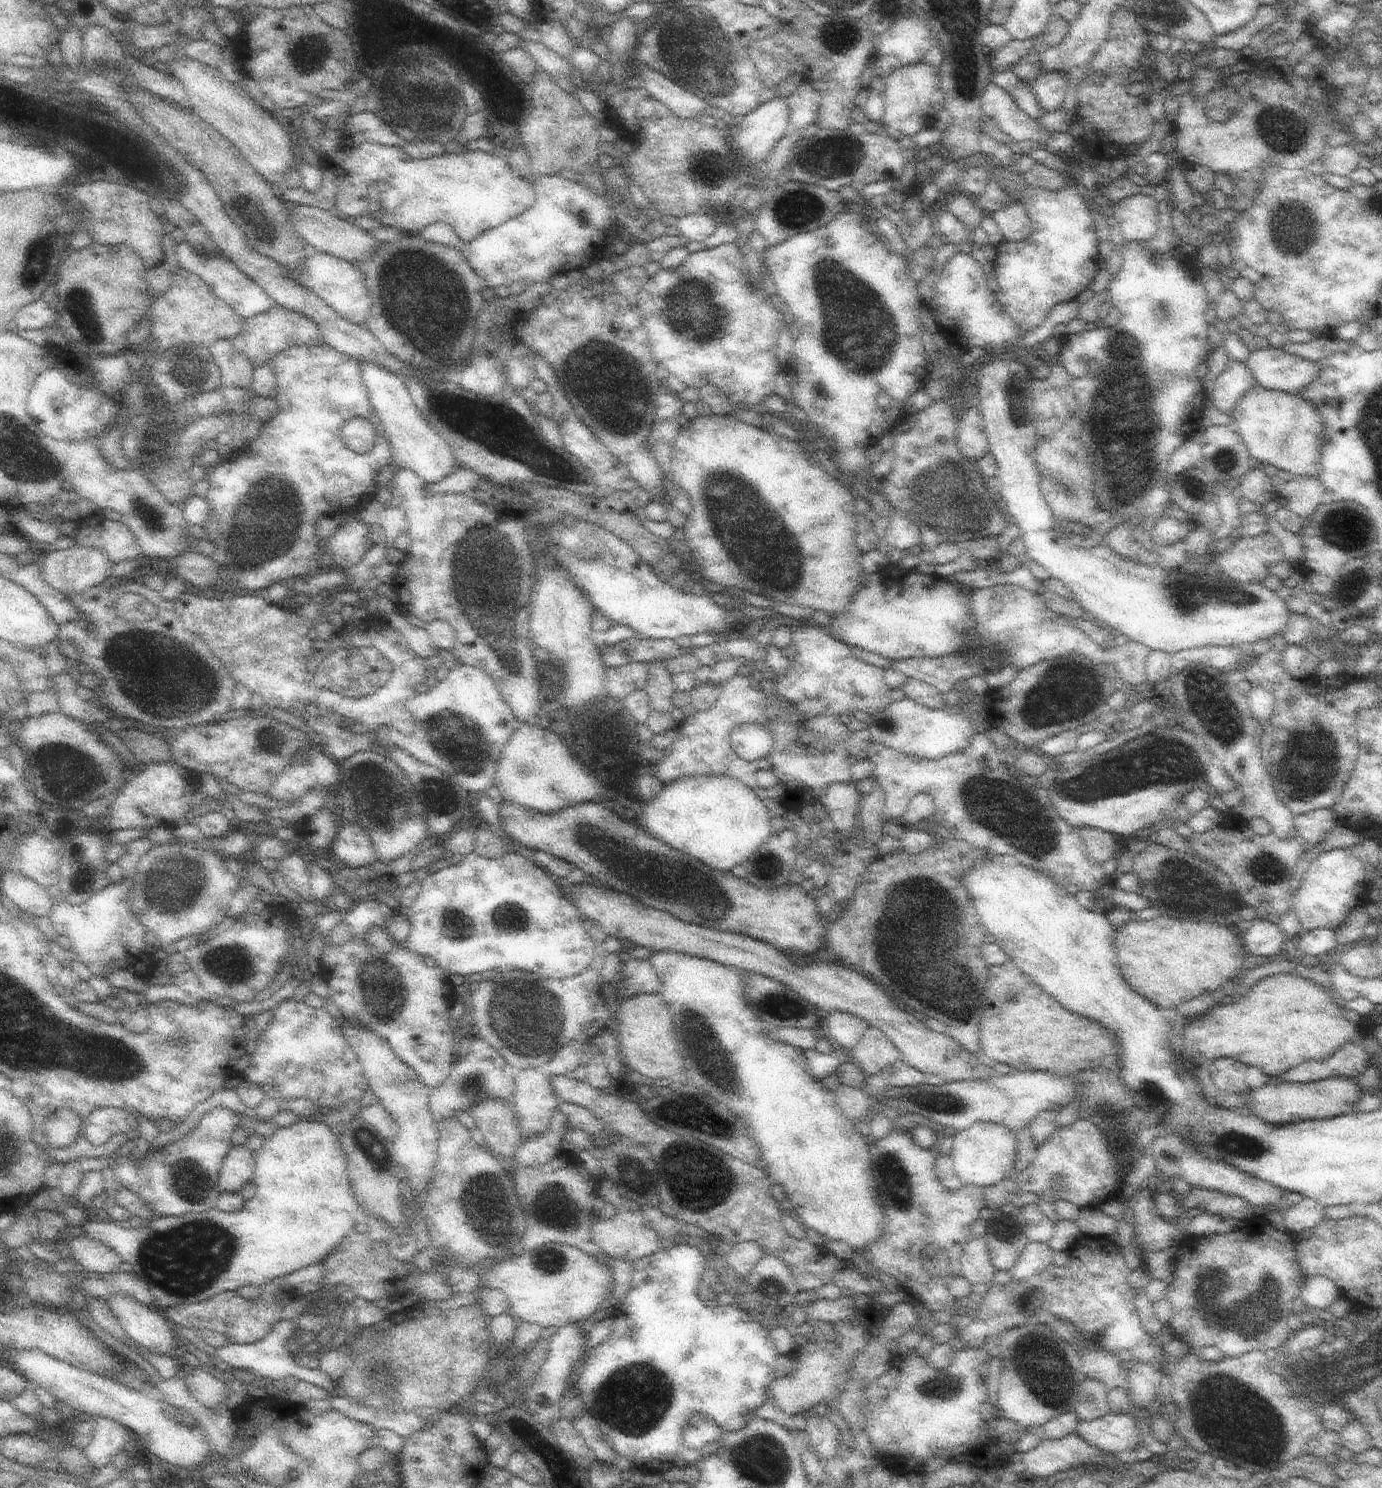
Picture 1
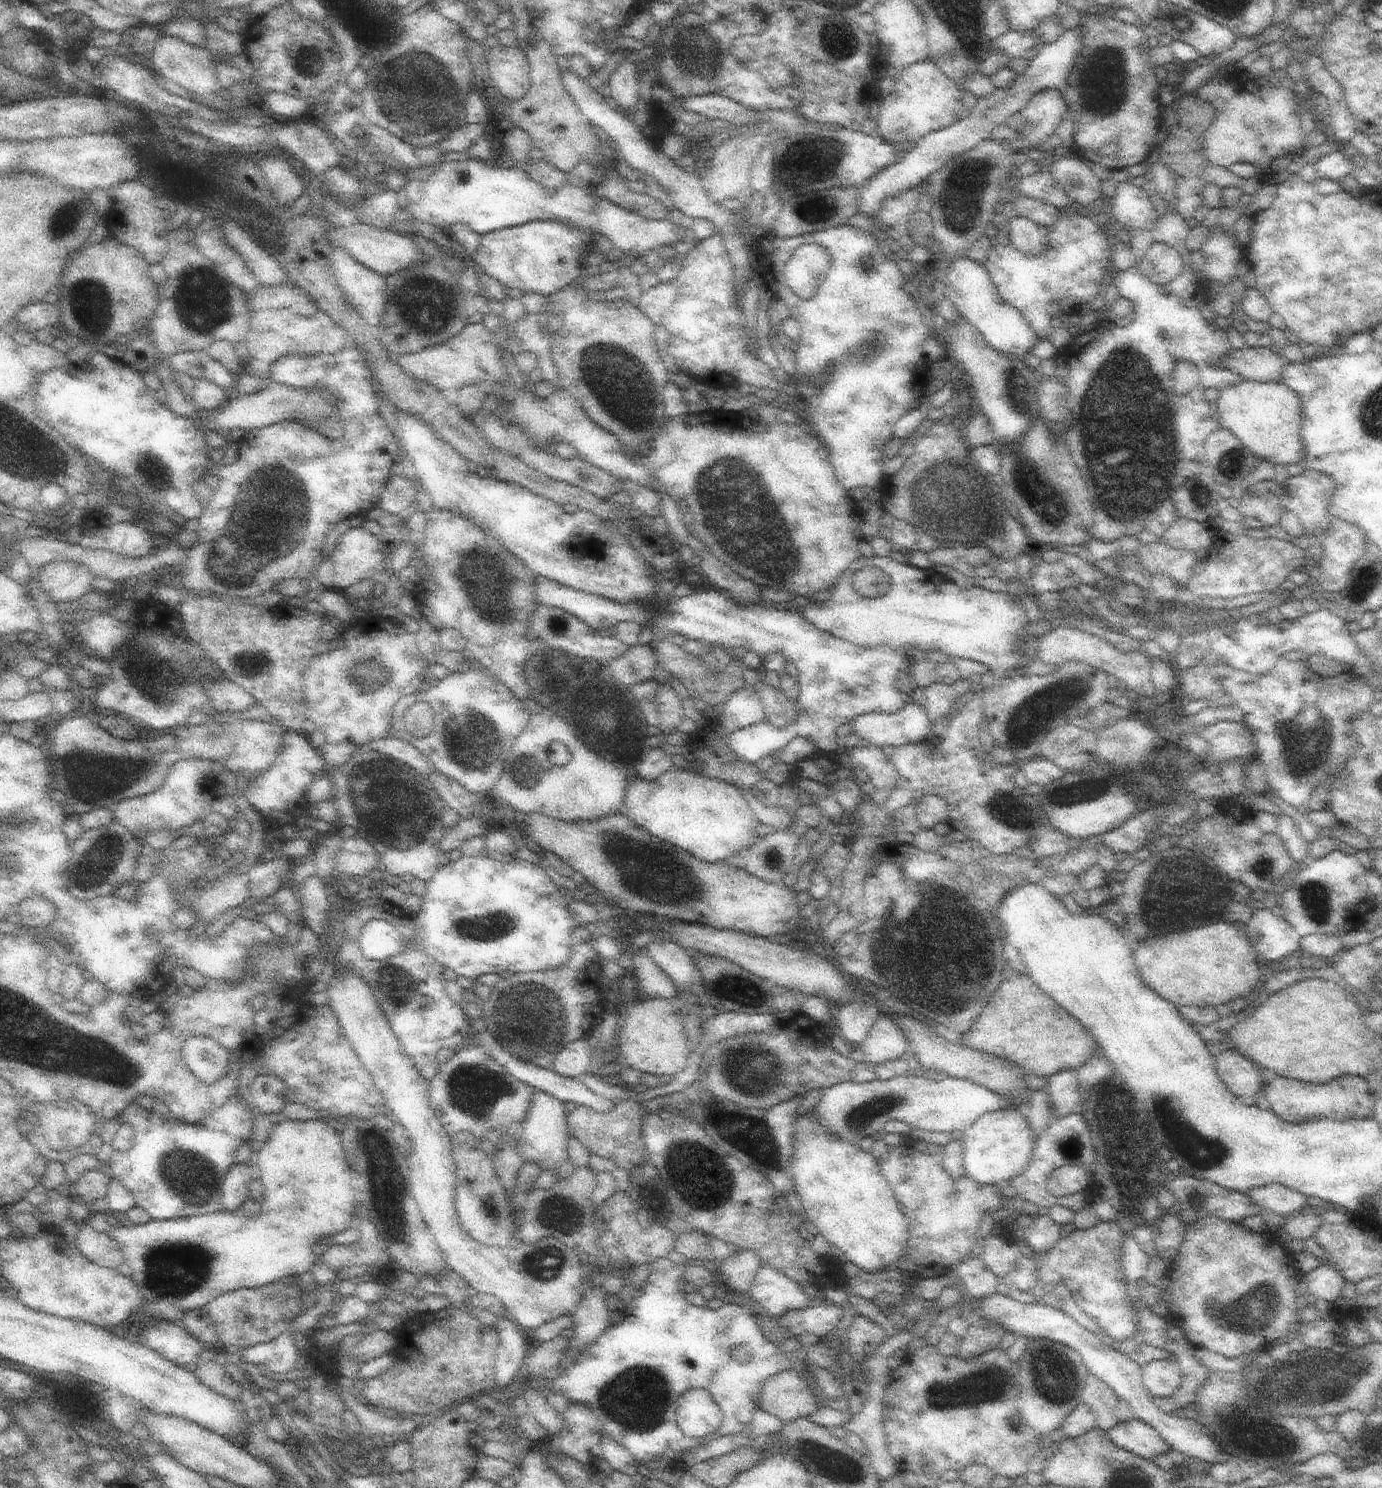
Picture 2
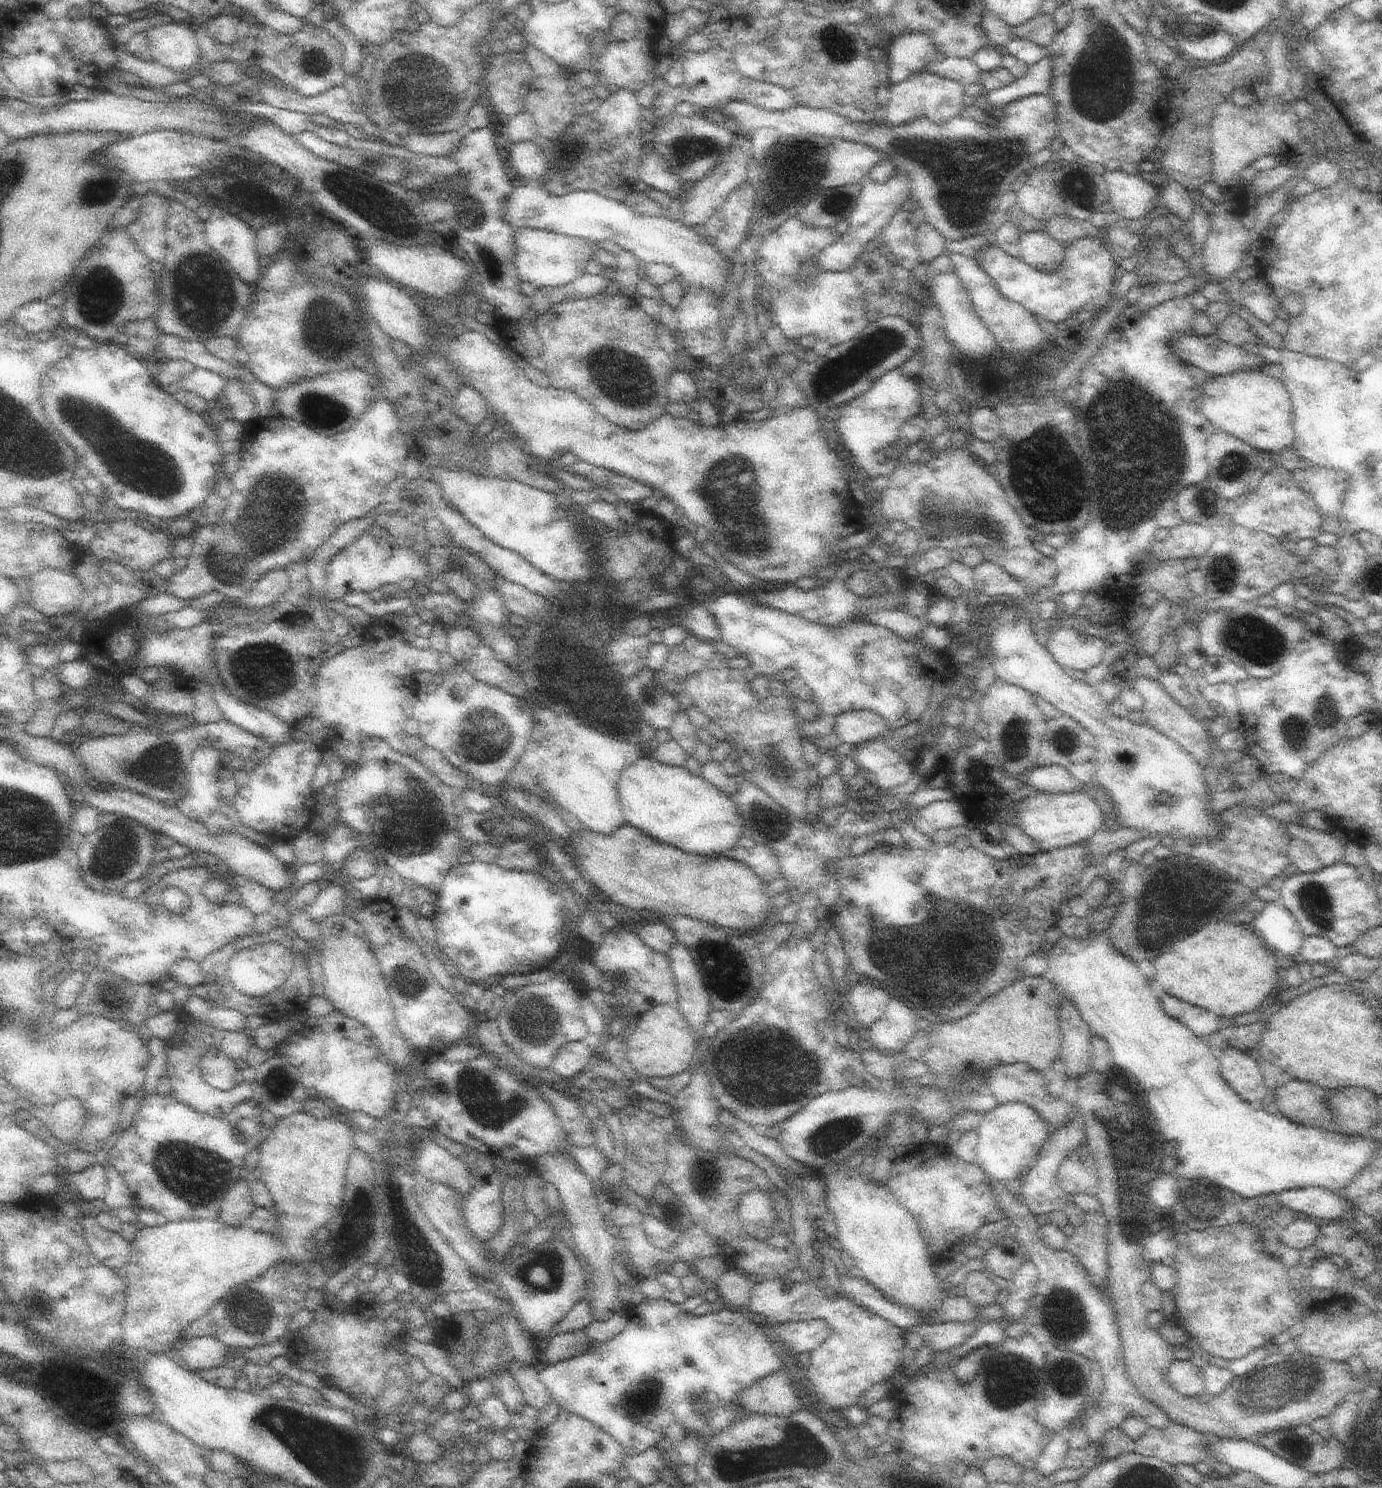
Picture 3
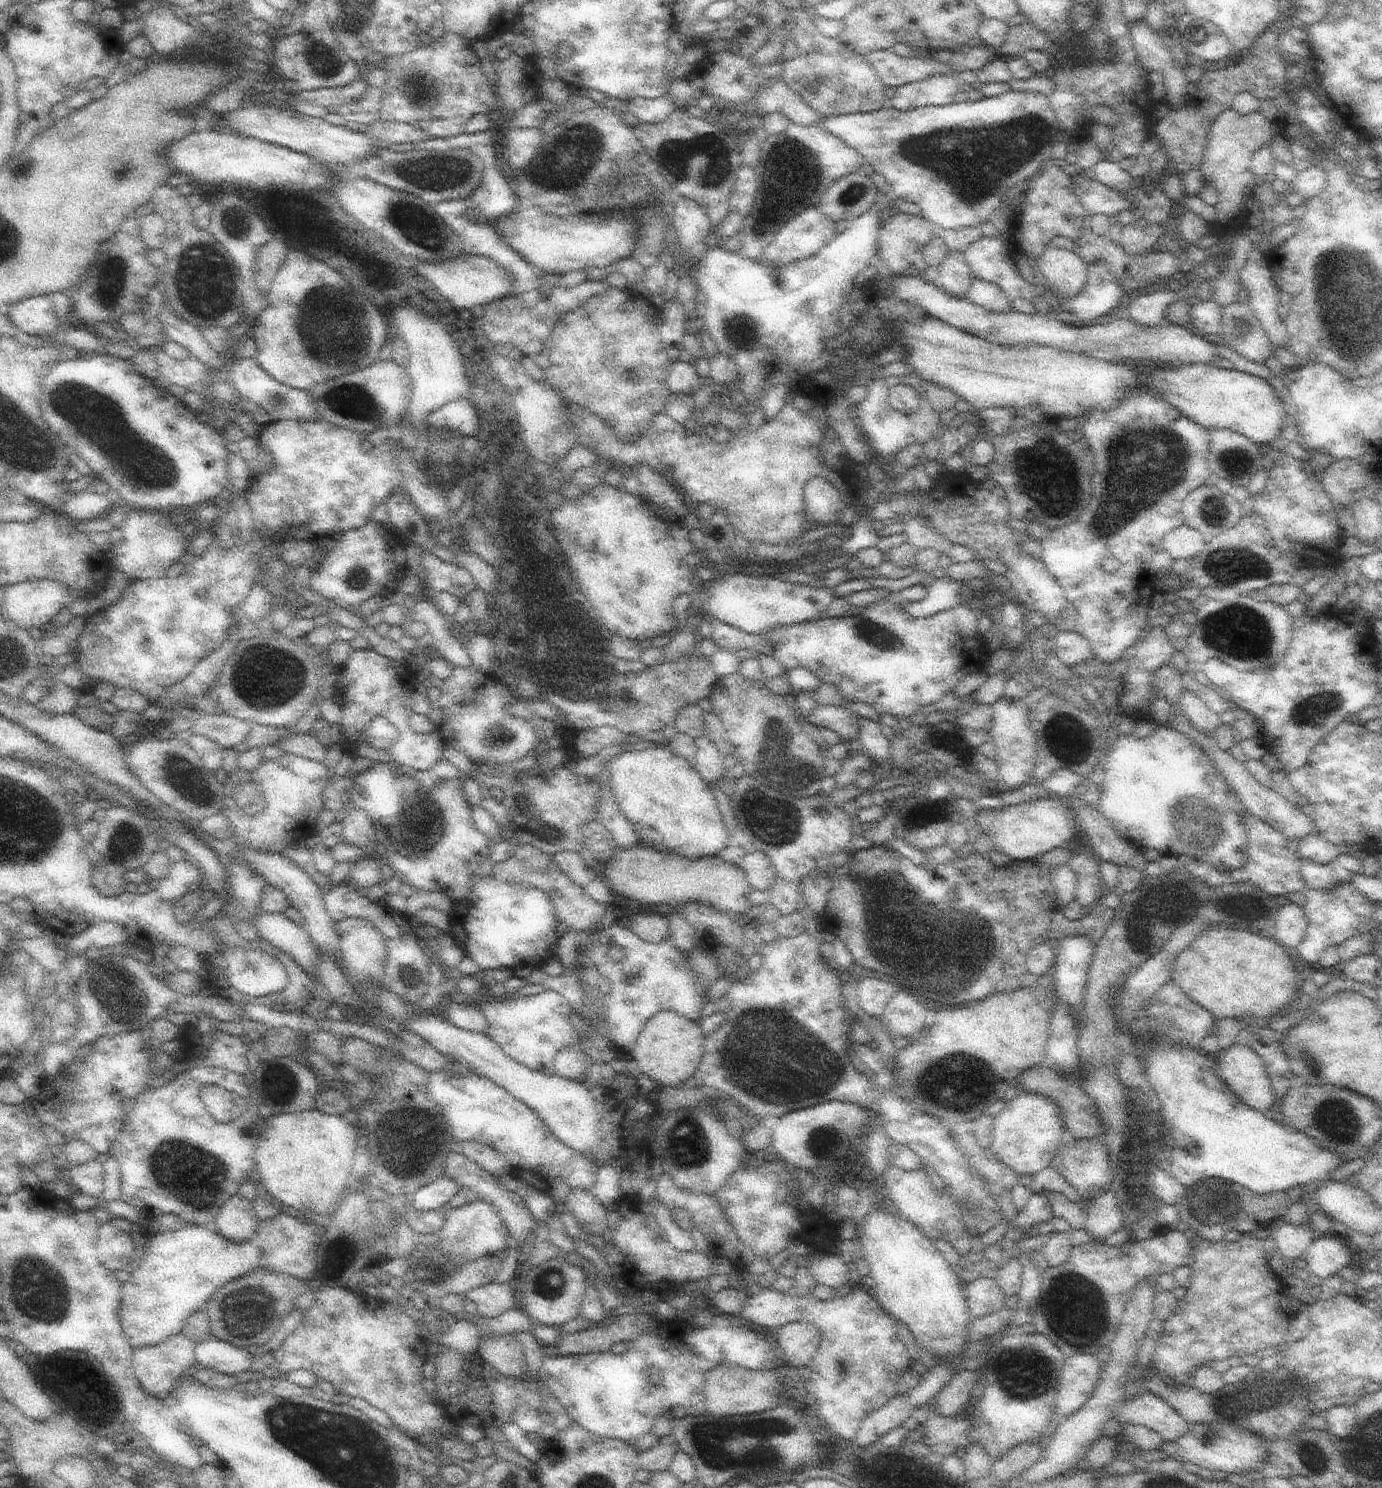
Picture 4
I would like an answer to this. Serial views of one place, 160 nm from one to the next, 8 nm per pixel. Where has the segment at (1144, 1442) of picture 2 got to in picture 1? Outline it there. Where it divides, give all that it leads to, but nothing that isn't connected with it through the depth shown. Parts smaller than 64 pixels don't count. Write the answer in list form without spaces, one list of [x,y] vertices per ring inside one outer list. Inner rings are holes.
[[[1110,1412],[1099,1419],[1081,1420],[1076,1433],[1080,1433],[1090,1444],[1112,1454],[1134,1450],[1143,1442],[1131,1413]]]

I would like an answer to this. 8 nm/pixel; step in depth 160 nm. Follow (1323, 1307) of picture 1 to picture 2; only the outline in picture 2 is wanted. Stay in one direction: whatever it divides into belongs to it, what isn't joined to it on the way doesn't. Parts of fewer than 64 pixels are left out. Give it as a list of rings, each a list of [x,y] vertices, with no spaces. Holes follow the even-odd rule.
[[[1322,1263],[1309,1272],[1304,1292],[1309,1299],[1323,1298],[1333,1303],[1342,1297],[1344,1282],[1345,1278],[1334,1266]]]

